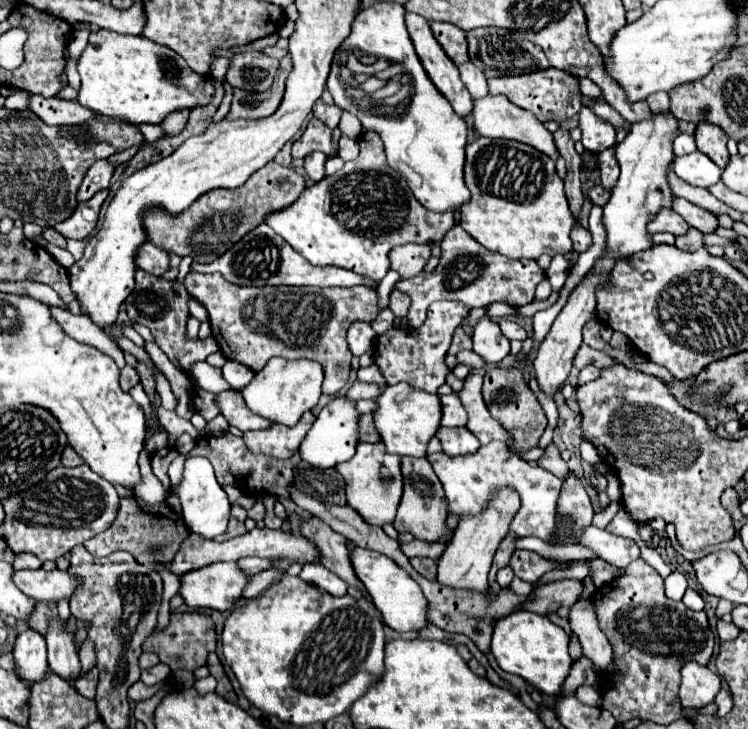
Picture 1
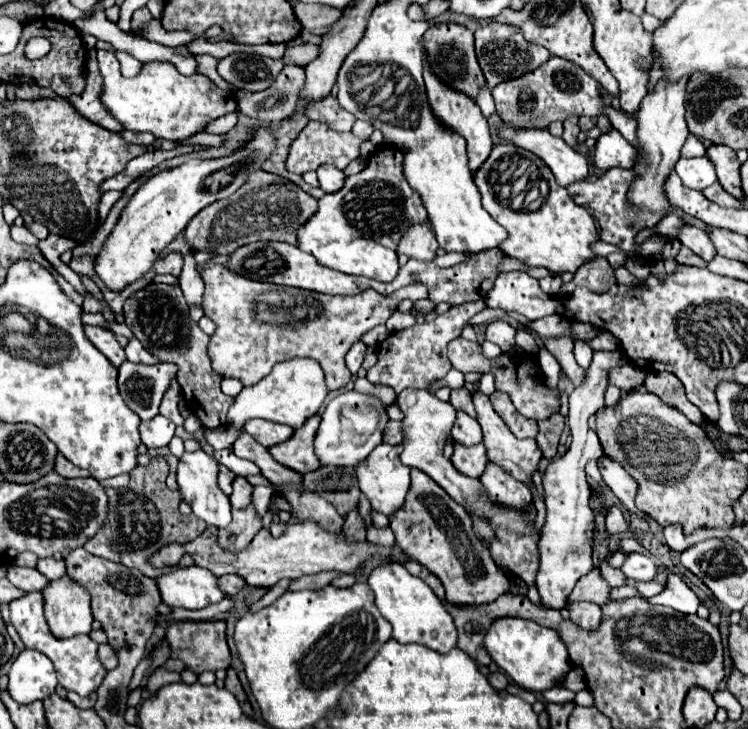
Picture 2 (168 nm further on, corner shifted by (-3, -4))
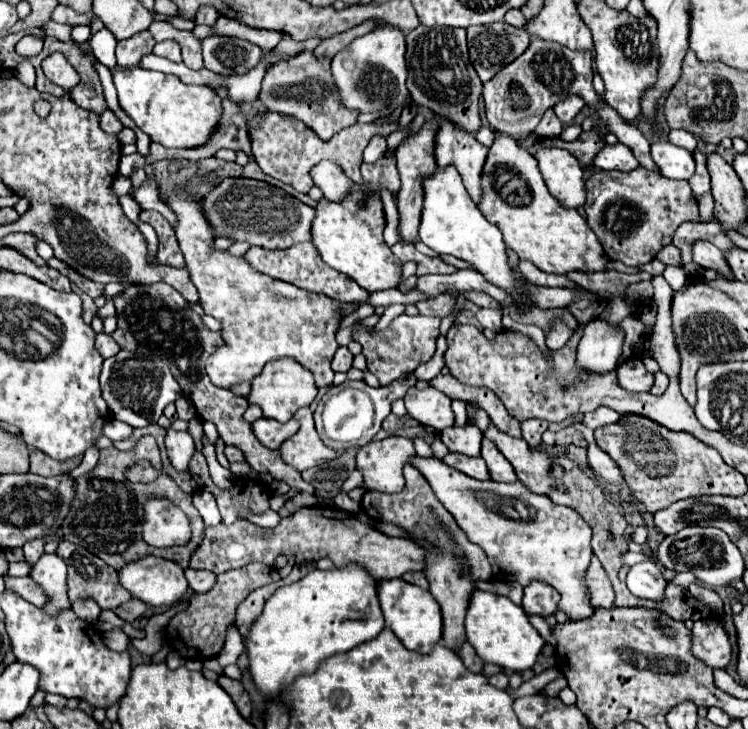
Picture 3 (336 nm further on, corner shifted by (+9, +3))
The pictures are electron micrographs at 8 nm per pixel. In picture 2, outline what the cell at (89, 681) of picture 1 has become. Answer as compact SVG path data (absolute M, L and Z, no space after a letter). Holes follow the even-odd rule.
M70 691L70 693L68 693L68 699L70 699L76 707L80 707L80 709L90 709L90 707L94 707L94 703L96 703L96 693L92 693L92 695L88 695L88 697L78 697L74 691Z

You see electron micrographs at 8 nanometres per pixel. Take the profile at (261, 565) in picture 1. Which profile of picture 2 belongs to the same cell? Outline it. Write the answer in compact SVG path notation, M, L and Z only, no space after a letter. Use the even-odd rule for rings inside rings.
M224 575L224 577L220 577L220 589L226 595L236 595L244 587L246 587L246 581L240 575Z

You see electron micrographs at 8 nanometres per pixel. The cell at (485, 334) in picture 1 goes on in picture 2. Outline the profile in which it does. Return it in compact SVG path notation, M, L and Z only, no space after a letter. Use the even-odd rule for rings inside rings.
M492 321L486 327L486 339L496 343L504 353L514 347L514 333L516 329L508 321Z

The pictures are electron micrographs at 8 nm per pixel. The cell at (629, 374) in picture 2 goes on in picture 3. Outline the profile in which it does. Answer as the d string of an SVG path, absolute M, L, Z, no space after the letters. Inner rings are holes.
M640 358L626 360L616 372L620 386L628 392L650 392L654 384L654 372L648 372Z

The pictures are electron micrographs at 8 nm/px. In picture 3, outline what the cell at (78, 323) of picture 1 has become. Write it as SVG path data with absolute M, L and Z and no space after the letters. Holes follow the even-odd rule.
M100 332L100 334L96 336L96 350L98 350L104 358L112 358L112 356L116 356L116 352L120 352L122 348L118 346L118 342L116 342L112 336Z

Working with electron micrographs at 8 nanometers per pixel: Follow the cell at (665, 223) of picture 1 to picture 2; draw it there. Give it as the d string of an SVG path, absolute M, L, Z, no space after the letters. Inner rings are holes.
M690 223L682 225L682 227L678 229L678 235L676 235L676 237L678 237L678 241L680 241L682 245L686 245L688 249L692 249L696 255L704 257L706 261L710 261L710 259L716 255L716 249L712 247L708 235L706 235L702 229L698 229L698 227L690 225Z

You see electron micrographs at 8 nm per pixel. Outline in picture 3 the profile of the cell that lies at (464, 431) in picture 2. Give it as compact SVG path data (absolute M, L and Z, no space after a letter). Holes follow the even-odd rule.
M466 424L462 428L450 426L440 432L440 438L450 452L458 452L464 456L480 456L482 432L478 430L476 424Z

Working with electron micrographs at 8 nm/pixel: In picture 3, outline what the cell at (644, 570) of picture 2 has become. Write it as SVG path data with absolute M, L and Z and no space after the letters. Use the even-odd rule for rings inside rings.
M640 562L630 568L626 578L628 590L644 600L662 602L666 598L666 580L654 562Z

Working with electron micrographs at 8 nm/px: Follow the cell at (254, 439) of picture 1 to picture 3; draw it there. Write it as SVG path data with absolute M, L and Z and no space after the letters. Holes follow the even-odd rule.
M300 408L294 416L300 422L300 430L280 446L280 454L286 464L304 472L312 466L324 464L340 456L340 452L324 446L322 440L318 438L310 408Z

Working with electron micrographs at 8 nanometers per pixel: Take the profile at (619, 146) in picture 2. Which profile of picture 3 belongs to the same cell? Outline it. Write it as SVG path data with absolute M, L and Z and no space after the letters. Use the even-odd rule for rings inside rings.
M614 144L614 146L606 146L594 160L596 168L600 170L620 170L620 172L632 172L636 170L640 164L634 158L634 154L624 146L624 144Z

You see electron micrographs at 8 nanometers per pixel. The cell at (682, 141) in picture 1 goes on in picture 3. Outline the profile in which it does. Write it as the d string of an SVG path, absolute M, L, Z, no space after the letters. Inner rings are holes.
M670 130L668 140L670 140L674 146L686 148L686 150L690 150L690 152L696 148L696 138L694 138L690 132L682 132L682 130Z

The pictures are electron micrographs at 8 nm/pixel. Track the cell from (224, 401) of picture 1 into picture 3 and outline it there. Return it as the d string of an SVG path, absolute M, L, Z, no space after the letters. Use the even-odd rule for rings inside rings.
M260 418L252 424L256 438L270 450L278 450L284 440L288 440L290 436L294 436L298 432L298 428L300 428L300 424L294 418L288 420L286 424L276 422L272 418Z

